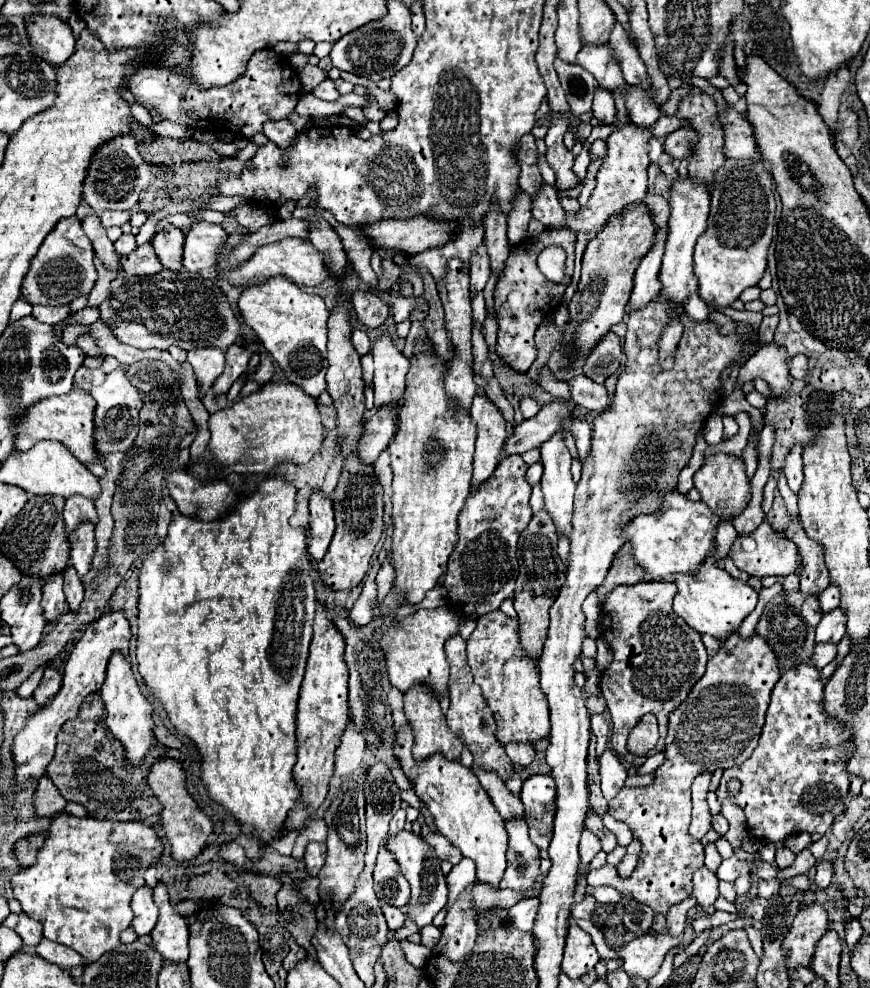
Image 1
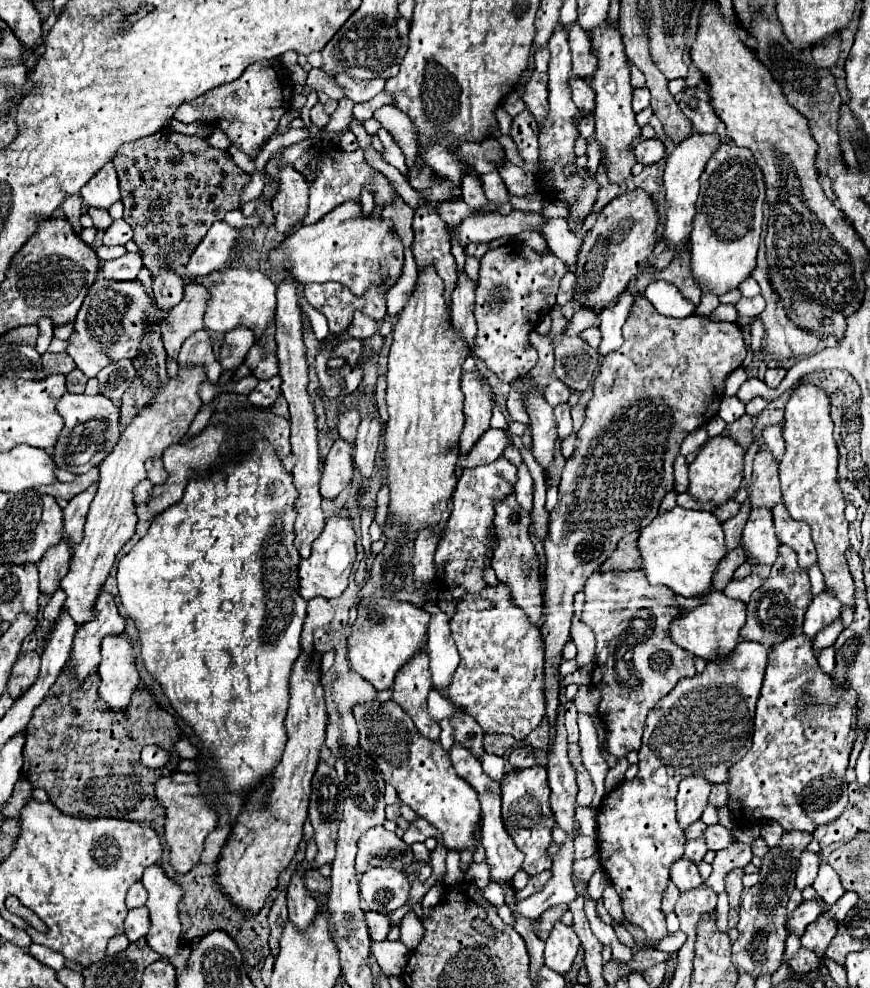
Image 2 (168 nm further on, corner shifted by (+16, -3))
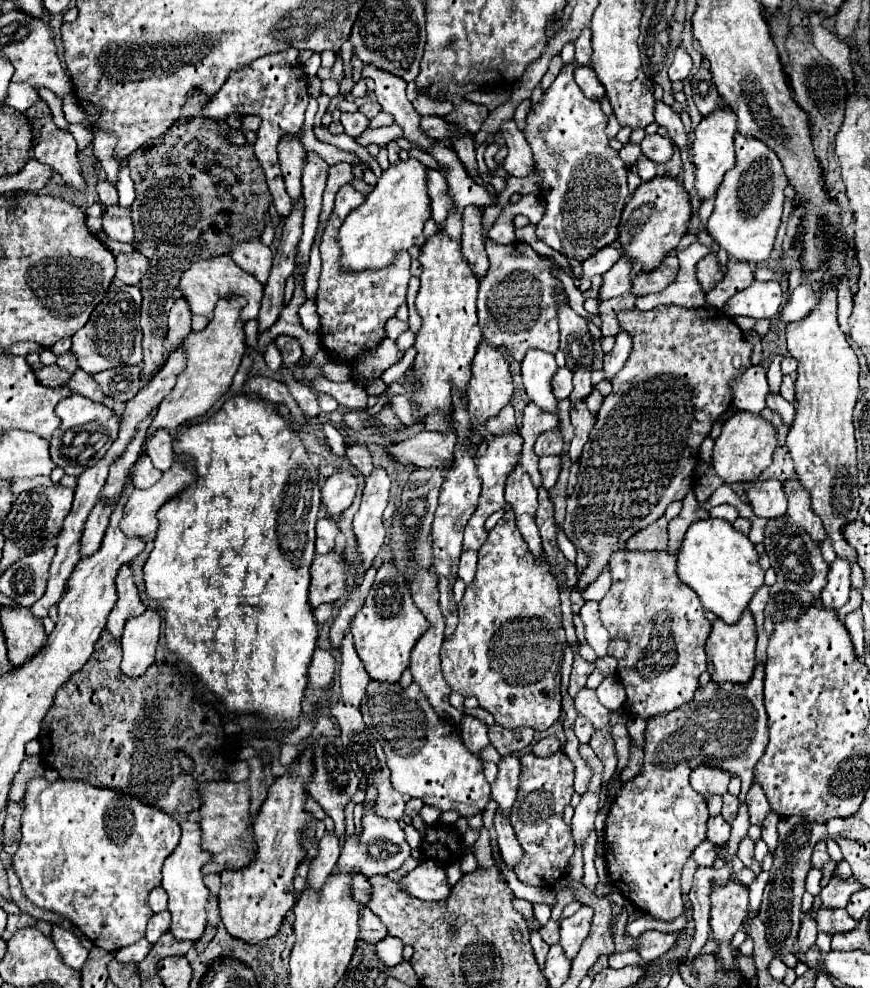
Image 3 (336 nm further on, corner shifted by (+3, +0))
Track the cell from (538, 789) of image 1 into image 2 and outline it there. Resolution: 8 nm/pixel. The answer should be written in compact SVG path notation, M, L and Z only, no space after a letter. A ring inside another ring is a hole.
M534 765L520 771L510 771L500 781L502 789L502 819L504 829L514 839L514 845L524 851L526 859L522 863L522 869L528 875L542 873L552 867L552 861L548 857L548 847L552 845L552 827L554 827L554 815L550 811L550 787L548 787L548 775L546 767Z

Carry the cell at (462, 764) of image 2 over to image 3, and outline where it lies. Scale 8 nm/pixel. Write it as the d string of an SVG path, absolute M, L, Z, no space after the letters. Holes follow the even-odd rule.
M463 716L461 726L459 726L459 734L463 744L469 748L469 752L473 752L475 756L481 754L483 748L489 746L489 738L487 738L487 726L473 718L473 716Z

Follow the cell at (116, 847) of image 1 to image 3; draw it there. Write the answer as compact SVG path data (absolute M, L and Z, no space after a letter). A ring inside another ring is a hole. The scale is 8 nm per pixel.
M31 778L27 782L27 792L25 792L25 800L23 800L23 838L21 838L21 846L19 852L15 852L13 856L13 870L21 882L23 894L25 898L35 904L37 908L55 912L63 918L67 918L73 926L77 926L97 948L103 948L107 952L115 952L123 946L135 944L145 936L145 926L147 920L153 916L151 908L145 904L145 896L149 894L149 888L159 886L161 882L161 866L165 862L165 858L177 848L181 838L181 826L179 822L171 816L167 816L161 810L149 808L147 804L137 804L137 800L129 800L127 796L117 796L117 792L109 792L107 788L93 788L91 784L81 784L81 782L65 782L65 780L57 780L57 782L47 782L45 778Z

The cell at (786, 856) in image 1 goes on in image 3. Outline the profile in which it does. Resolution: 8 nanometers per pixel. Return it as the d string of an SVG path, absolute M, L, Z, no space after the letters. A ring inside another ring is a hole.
M771 812L767 818L765 818L765 822L763 822L763 836L761 836L761 840L769 846L769 850L773 852L775 850L775 846L777 846L777 822L779 822L779 816L775 814L775 812Z

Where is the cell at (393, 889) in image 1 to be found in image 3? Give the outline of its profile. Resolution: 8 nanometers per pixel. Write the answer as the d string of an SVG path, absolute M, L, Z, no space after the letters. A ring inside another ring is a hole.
M423 860L411 872L407 872L399 882L401 890L419 898L419 900L445 900L449 896L449 882L445 874L445 866L437 860Z

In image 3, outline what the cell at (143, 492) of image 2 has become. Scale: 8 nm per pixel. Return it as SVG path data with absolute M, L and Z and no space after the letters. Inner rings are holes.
M145 456L145 460L141 460L141 464L137 464L137 472L133 472L133 484L135 484L135 488L145 490L145 488L151 488L155 482L159 482L161 476L163 476L163 472L151 464L149 456Z

